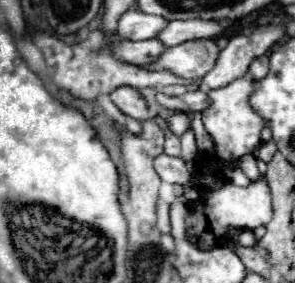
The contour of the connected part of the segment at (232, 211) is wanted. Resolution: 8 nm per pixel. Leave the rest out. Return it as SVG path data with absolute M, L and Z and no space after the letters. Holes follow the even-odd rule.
M209 163L204 167L204 192L201 200L197 200L195 204L191 204L189 214L187 214L187 238L193 246L197 248L207 248L207 246L215 246L219 238L225 236L227 228L235 226L235 228L257 228L257 226L267 226L271 220L271 190L267 186L267 180L263 176L259 176L259 180L251 182L249 186L241 188L231 184L229 180L225 180L222 176L217 178L214 175L220 175L219 166L215 163ZM218 182L223 182L221 186L214 187ZM206 183L209 187L206 192ZM205 218L209 222L209 228L205 228Z

